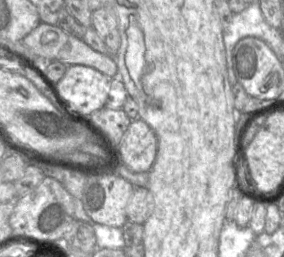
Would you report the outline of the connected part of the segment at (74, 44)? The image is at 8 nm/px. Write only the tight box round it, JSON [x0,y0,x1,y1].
[22,22,118,79]

